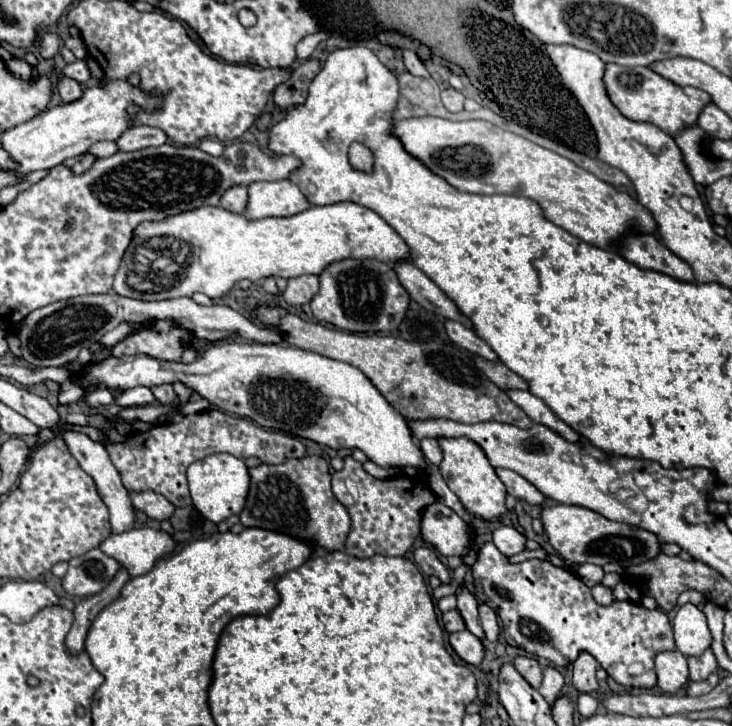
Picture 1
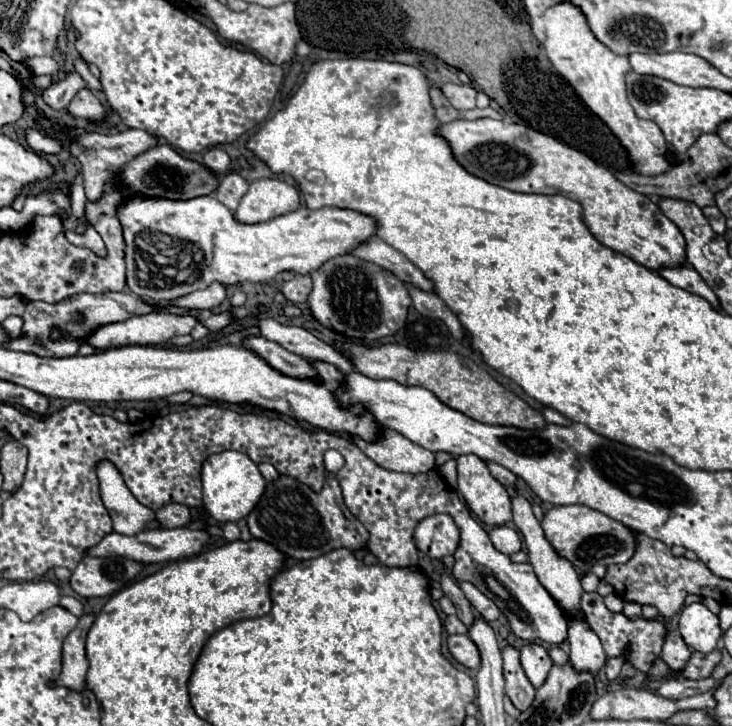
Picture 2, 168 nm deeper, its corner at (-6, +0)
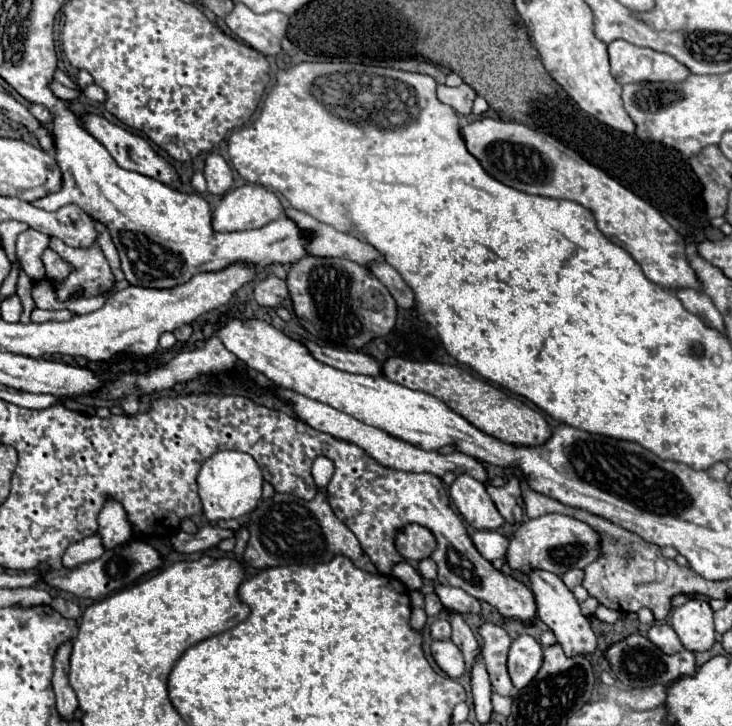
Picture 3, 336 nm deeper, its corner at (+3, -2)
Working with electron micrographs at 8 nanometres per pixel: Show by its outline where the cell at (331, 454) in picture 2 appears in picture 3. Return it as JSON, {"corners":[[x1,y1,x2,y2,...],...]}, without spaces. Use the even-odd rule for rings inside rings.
{"corners":[[318,456,314,460,314,466,312,466,312,478,316,482,316,486,320,490,324,490,332,478,332,472,334,472,334,464,326,458,326,456]]}

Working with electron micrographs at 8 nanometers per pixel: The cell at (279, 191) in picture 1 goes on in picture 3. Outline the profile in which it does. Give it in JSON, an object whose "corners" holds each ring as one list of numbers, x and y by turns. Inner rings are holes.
{"corners":[[244,184,222,196,212,210,212,228,216,232,262,228,282,216,280,200,274,192,258,184]]}

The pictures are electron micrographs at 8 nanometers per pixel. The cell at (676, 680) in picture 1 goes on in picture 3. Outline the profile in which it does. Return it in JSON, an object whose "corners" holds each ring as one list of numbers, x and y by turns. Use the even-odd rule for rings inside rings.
{"corners":[[656,622,650,630,648,630,648,638,664,652,664,654,676,654,682,650,682,642,678,638,678,634,674,632,674,628,666,622]]}

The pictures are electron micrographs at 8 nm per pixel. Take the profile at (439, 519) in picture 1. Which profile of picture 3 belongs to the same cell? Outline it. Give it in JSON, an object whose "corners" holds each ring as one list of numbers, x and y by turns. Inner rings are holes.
{"corners":[[408,524,396,532,394,546,404,560,422,560,434,552,434,536,424,526]]}

